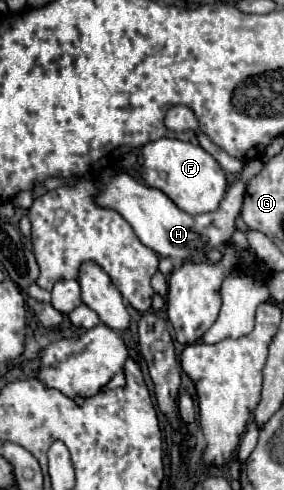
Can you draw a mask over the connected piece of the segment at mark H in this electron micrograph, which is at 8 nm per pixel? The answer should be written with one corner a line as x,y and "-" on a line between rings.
259,159
247,161
243,165
239,179
229,187
229,193
223,197
219,209
211,211
211,213
189,215
189,213
181,211
163,191
147,187
145,183
135,181
127,173
115,173
115,171
105,171
101,175
105,187
97,195
97,203
101,207
111,207
111,209
119,211
133,227
139,241
143,245
147,245
149,249
153,249
157,255
169,257
169,259
179,259
179,261
183,261
183,259
205,261
205,255
211,249
221,247
231,239
231,235
235,231
235,219
241,211
247,181
251,177
255,177
261,169
263,169
263,161
259,161

